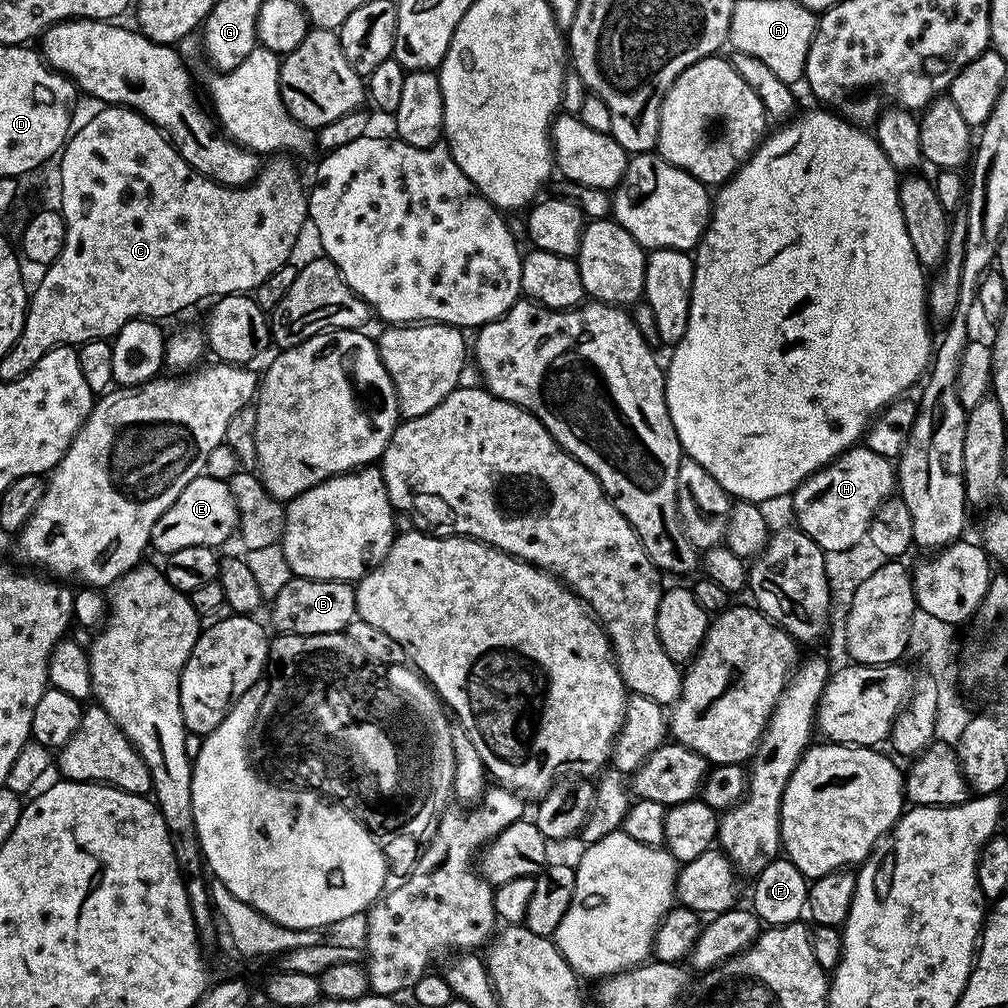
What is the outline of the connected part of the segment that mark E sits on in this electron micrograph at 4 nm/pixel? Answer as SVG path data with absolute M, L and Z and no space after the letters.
M205 474L194 478L194 482L190 482L190 486L182 490L182 494L178 494L174 506L170 506L170 510L166 510L166 514L162 514L158 522L154 522L150 544L153 549L156 547L161 554L174 550L186 550L186 546L206 546L219 549L220 544L226 543L231 536L233 539L239 519L240 515L228 489L227 479L219 480L216 476Z

